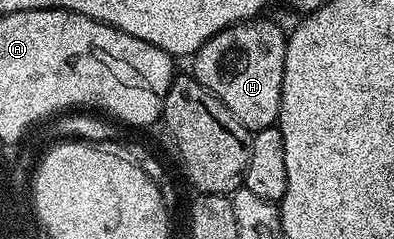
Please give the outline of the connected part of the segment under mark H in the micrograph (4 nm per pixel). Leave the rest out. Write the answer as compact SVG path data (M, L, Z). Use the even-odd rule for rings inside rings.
M250 19L242 21L240 25L232 25L219 31L192 58L192 76L199 84L210 89L251 131L268 129L278 124L281 116L281 96L283 95L283 67L285 66L286 30L281 30L273 21L265 19Z

